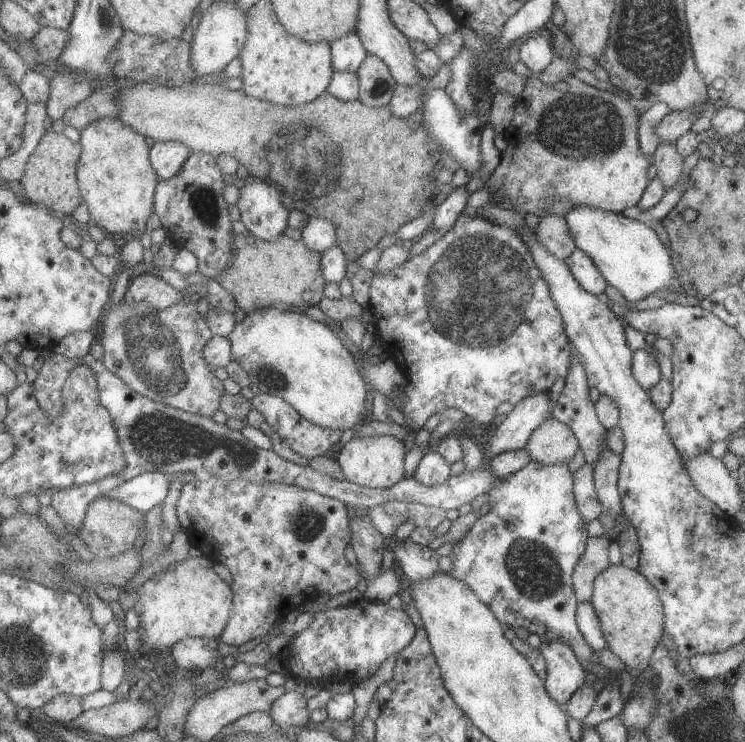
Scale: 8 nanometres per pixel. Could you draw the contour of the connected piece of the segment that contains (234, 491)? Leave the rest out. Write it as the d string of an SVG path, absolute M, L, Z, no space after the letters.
M195 478L182 485L176 508L181 528L191 534L191 542L195 542L203 554L207 555L215 563L222 563L227 567L233 576L233 583L231 585L235 595L235 608L220 638L222 642L231 646L232 649L241 646L241 644L245 644L245 642L251 642L251 640L255 640L255 638L264 640L265 636L269 634L269 630L271 630L279 620L283 620L289 612L302 610L308 602L316 600L326 592L332 596L334 594L343 594L343 592L347 592L347 590L353 590L353 588L357 588L357 584L359 584L359 580L361 580L361 574L357 572L355 566L349 564L347 554L345 554L347 546L352 544L352 528L350 527L349 506L342 500L326 497L320 492L310 491L309 489L294 484L252 483L245 479L226 481L218 478L202 481Z

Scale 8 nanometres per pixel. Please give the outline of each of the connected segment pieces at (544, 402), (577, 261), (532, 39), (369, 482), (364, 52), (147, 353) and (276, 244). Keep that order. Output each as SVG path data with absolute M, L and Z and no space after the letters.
M549 390L530 394L514 404L493 436L484 444L487 458L508 450L523 449L531 431L552 414L549 412Z
M575 249L563 262L577 284L593 296L601 294L608 282L601 276L593 261L582 250Z
M544 32L530 34L518 48L518 58L532 75L547 69L548 64L555 58L549 45L550 39Z
M392 435L355 437L345 444L337 460L351 482L369 488L388 489L405 479L407 452L403 441Z
M357 32L332 42L332 57L335 71L357 73L368 56L369 52Z
M123 296L118 305L108 307L99 326L99 341L105 349L102 361L117 376L120 376L138 393L158 403L196 414L211 417L220 410L227 394L224 381L219 380L204 357L205 345L213 338L212 328L205 316L199 314L198 296L177 303L172 307L157 310L147 301L128 301Z
M253 233L247 236L235 234L234 248L234 259L215 279L235 297L238 306L244 310L246 315L254 310L267 307L315 306L326 297L325 289L329 282L322 269L322 253L310 249L303 238L293 240L283 233L276 239L268 241L256 237Z

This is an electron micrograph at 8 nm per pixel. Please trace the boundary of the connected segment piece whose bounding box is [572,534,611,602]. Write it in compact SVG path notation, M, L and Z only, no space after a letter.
M605 534L586 540L584 551L578 556L572 574L572 587L577 602L590 600L593 579L609 564L607 548L610 542Z

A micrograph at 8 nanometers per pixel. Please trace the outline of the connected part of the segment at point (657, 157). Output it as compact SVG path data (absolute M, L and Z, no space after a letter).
M659 141L653 154L655 176L661 180L666 190L670 189L681 175L682 156L676 146L669 141Z

